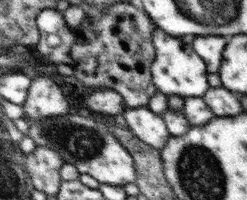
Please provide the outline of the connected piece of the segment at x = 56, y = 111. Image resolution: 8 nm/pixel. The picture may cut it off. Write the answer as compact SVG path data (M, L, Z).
M43 73L30 76L30 91L22 105L25 119L43 119L69 113L69 103L52 75Z

